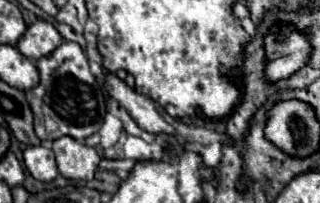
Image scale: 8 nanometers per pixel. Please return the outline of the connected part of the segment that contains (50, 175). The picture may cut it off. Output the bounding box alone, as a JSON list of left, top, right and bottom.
[24,145,58,183]

